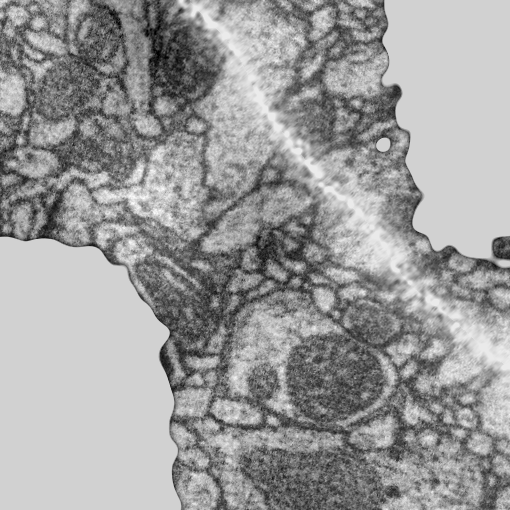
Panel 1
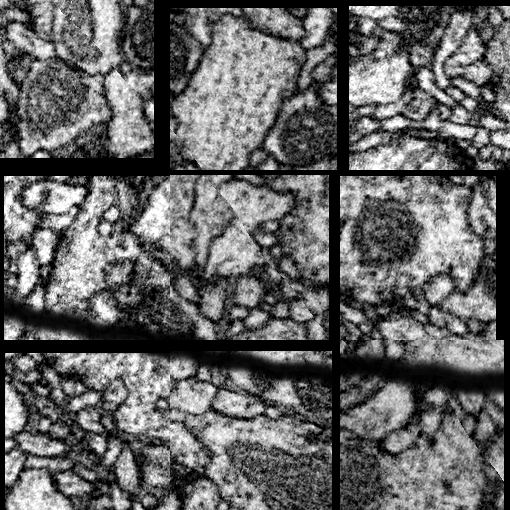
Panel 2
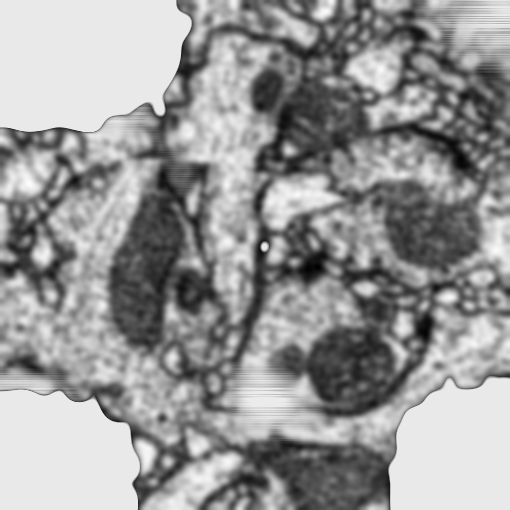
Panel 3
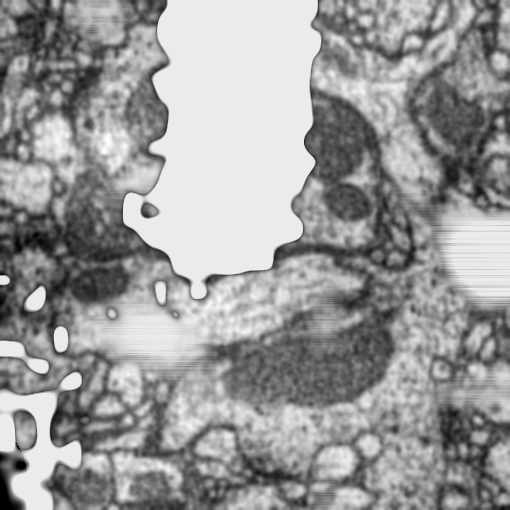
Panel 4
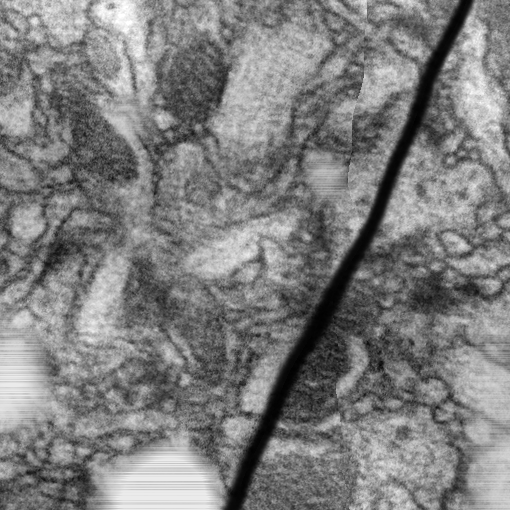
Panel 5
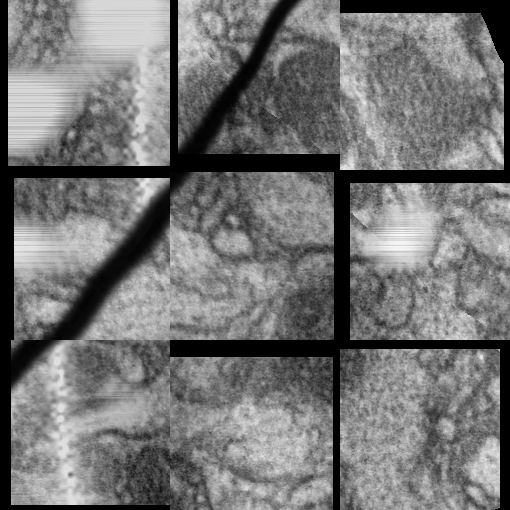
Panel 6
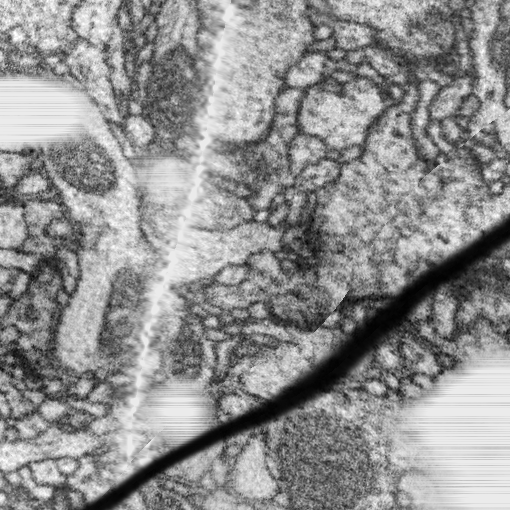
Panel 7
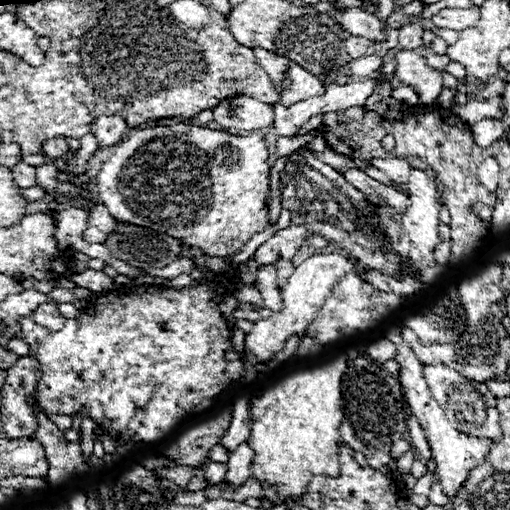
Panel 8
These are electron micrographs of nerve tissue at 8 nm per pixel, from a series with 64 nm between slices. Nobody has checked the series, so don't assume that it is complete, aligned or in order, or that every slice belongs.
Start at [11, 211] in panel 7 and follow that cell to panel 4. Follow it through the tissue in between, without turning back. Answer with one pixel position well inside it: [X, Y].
[337, 462]

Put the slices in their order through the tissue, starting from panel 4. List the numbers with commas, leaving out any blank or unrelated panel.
4, 3, 6, 2, 1, 8, 5, 7

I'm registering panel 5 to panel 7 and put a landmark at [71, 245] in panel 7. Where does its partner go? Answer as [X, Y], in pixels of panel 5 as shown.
[90, 234]

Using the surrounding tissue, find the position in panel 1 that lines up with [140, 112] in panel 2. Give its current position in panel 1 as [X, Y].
[153, 106]

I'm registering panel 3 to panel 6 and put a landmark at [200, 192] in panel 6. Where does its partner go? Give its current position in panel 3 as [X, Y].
[324, 243]

